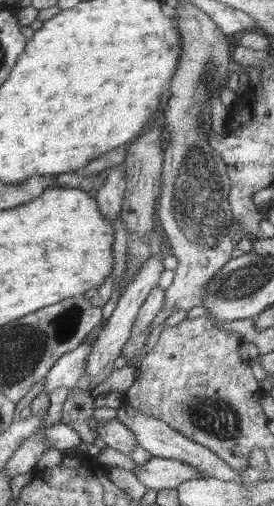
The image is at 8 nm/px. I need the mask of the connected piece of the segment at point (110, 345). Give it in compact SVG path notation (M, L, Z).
M151 256L143 263L137 276L133 278L130 285L122 291L115 310L113 310L109 319L107 319L107 324L103 326L102 331L98 333L94 340L84 372L84 375L88 374L88 376L90 376L91 390L99 386L99 384L101 384L103 380L105 380L111 372L116 369L113 366L113 361L116 358L119 358L120 351L130 339L136 316L140 311L143 301L147 298L149 291L158 284L161 274L165 271L163 259L164 257L157 259Z

